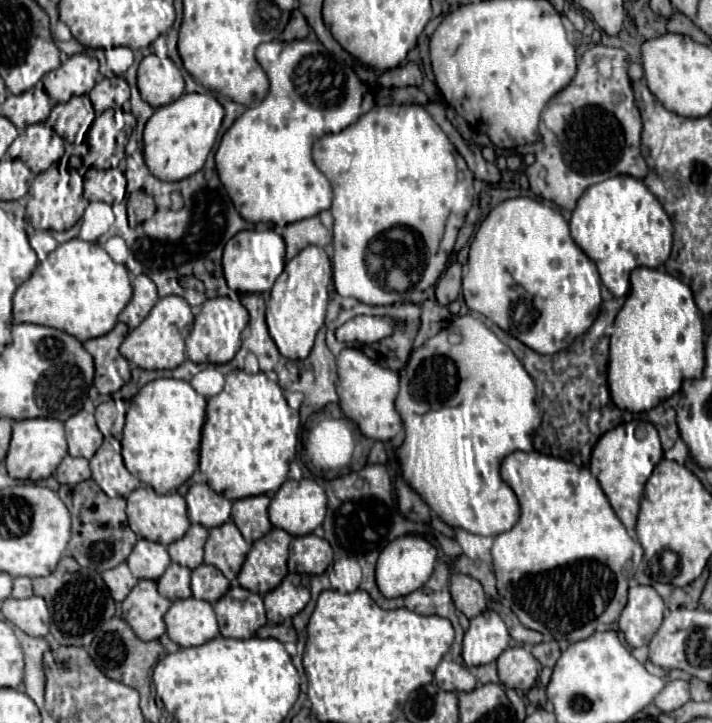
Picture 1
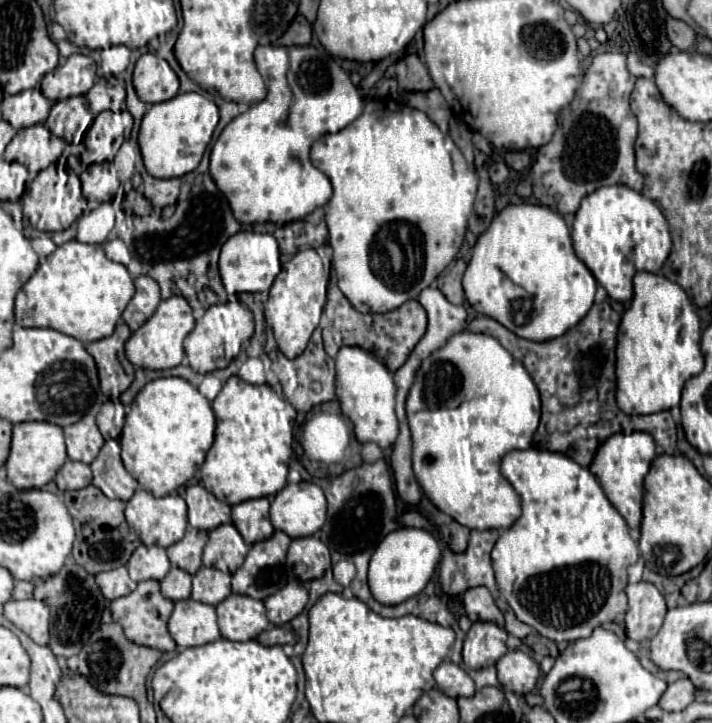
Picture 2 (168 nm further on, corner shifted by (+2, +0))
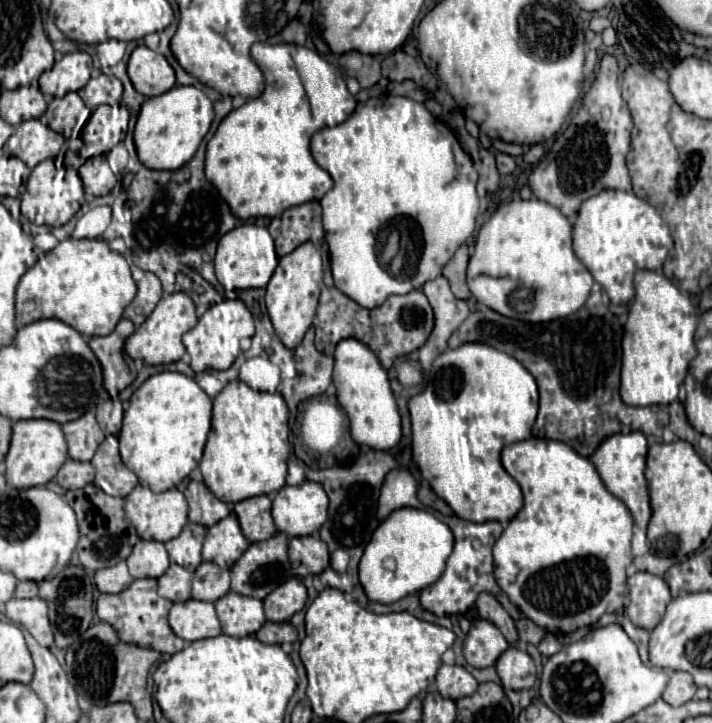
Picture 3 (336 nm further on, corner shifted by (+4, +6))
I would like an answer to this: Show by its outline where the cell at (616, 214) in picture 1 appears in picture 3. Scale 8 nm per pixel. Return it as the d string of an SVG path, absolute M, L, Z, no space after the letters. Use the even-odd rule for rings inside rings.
M603 190L585 200L573 226L573 250L577 258L587 266L613 304L629 304L635 296L633 276L637 266L633 262L641 262L641 270L657 270L657 264L665 262L671 248L673 238L661 214L633 192Z

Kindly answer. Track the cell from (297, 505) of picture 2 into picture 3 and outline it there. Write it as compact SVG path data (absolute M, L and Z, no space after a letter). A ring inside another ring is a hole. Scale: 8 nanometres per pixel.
M305 480L299 486L283 486L273 500L273 520L287 536L315 534L327 520L329 498L321 484Z

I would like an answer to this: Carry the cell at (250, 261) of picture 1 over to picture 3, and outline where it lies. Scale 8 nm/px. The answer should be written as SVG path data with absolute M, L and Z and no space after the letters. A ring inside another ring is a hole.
M241 224L233 228L229 234L225 234L217 244L215 274L225 290L263 288L267 286L275 268L277 268L277 254L273 246L273 238L267 232L267 228L261 228L256 224Z

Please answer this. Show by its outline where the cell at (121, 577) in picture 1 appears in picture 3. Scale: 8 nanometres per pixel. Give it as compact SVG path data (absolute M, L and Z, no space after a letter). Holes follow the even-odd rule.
M119 562L117 566L105 568L105 570L97 570L95 574L95 584L99 588L99 592L123 592L125 588L129 588L133 582L133 576L127 570L125 562Z

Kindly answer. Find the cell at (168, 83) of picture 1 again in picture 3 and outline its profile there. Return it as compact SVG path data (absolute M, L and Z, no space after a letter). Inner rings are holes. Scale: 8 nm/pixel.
M137 46L129 58L129 78L143 96L159 96L175 86L175 72L163 54Z

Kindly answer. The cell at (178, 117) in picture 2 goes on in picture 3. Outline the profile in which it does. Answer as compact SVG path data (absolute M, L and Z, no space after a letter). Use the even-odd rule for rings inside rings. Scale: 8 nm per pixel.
M175 86L173 90L147 98L135 124L135 148L139 160L153 170L179 170L193 158L213 120L213 102L195 86Z

